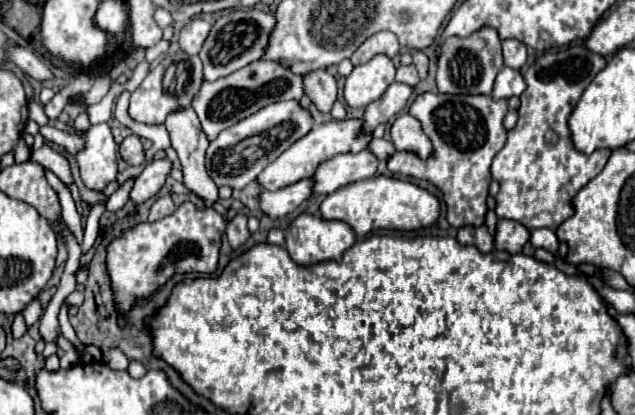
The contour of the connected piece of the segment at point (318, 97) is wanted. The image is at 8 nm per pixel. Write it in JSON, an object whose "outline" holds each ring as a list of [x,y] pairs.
{"outline":[[[325,69],[309,71],[303,77],[303,89],[305,89],[305,95],[311,99],[311,103],[321,113],[331,111],[331,107],[337,99],[337,81],[331,73],[327,73]]]}

